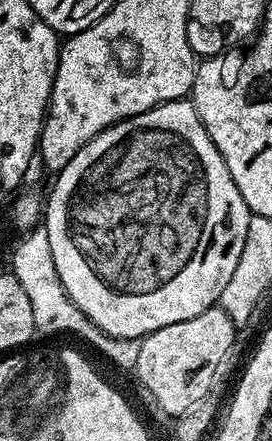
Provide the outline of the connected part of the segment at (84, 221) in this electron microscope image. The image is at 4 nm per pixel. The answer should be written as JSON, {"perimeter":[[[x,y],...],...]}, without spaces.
{"perimeter":[[[193,101],[165,102],[152,107],[148,112],[140,112],[108,127],[88,144],[84,144],[84,148],[80,148],[80,152],[76,152],[76,156],[72,156],[72,160],[68,160],[68,164],[57,171],[55,178],[58,179],[50,190],[50,199],[47,197],[44,202],[44,225],[48,232],[48,244],[52,248],[52,260],[67,297],[80,312],[84,312],[84,316],[95,328],[109,338],[141,340],[160,328],[168,328],[168,324],[192,320],[205,310],[215,309],[219,305],[225,285],[228,280],[232,280],[232,272],[236,272],[236,263],[244,248],[244,236],[248,236],[251,213],[248,204],[244,204],[244,196],[240,196],[240,188],[236,188],[236,180],[232,180],[228,172],[228,164],[224,164],[216,144],[208,136]]]}

